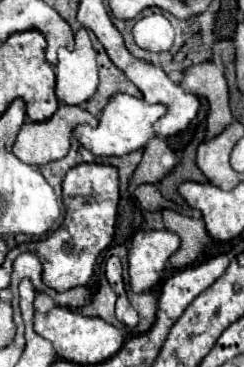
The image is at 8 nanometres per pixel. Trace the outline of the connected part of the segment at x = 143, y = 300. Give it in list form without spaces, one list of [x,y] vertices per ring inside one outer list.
[[[128,291],[128,299],[132,303],[132,307],[138,311],[140,315],[140,323],[134,329],[128,329],[130,333],[146,333],[156,317],[157,295],[155,293],[132,293]]]

